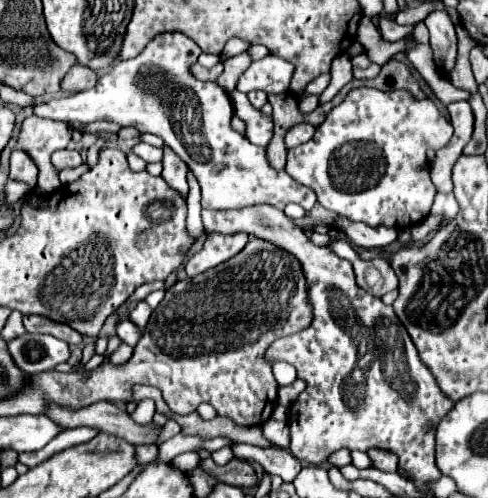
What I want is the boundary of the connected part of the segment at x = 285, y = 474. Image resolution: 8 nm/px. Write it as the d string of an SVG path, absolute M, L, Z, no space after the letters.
M237 444L233 452L241 460L255 460L259 462L269 474L277 474L283 482L293 482L301 472L301 462L283 448L257 448L251 444Z

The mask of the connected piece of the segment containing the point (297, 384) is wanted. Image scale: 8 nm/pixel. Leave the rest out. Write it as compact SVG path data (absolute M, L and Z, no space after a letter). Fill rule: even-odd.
M297 378L293 384L279 388L279 400L277 400L277 402L279 402L281 406L289 408L289 406L293 404L293 400L297 400L297 396L299 396L303 390L305 390L305 382L303 382L301 378Z

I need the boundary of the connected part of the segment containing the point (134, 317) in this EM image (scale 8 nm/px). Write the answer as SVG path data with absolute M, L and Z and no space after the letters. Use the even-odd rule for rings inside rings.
M141 300L141 302L129 312L129 320L131 320L135 326L139 326L139 330L143 330L143 328L147 326L149 316L151 316L151 308L149 308L149 304L147 304L145 300Z

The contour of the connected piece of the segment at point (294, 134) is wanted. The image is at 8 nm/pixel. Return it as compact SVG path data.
M297 124L297 126L293 126L287 132L287 136L285 136L287 148L295 148L295 146L301 146L301 144L309 142L313 138L313 132L315 132L315 128L311 124Z

